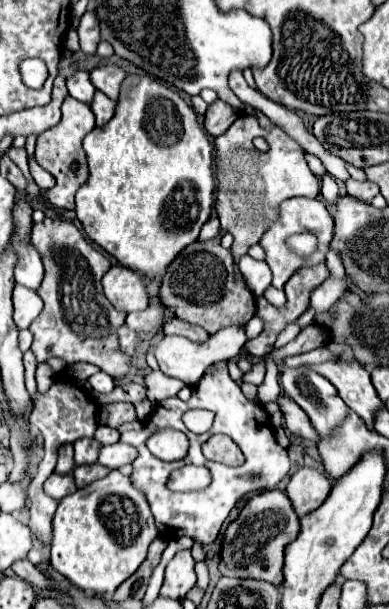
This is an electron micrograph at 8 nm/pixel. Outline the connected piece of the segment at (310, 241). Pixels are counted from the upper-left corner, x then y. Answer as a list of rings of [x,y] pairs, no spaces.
[[[292,234],[288,238],[288,246],[294,254],[300,254],[302,258],[308,258],[310,254],[316,252],[316,236],[314,234]]]

